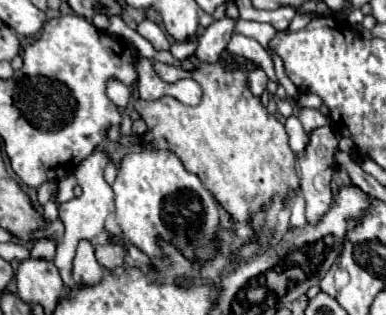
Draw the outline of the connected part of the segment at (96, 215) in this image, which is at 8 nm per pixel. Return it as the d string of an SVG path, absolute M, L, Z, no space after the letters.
M94 151L90 157L86 157L86 159L78 165L78 169L76 169L76 173L74 173L78 185L82 187L82 195L76 197L76 199L72 199L72 201L68 201L68 203L62 203L60 209L58 209L58 211L60 211L60 219L62 219L62 223L66 225L66 233L64 233L64 237L58 241L58 251L56 251L54 261L56 261L56 267L60 269L60 275L62 275L64 283L66 283L66 293L70 291L68 281L70 281L72 257L74 257L74 253L76 253L78 241L80 241L80 239L92 239L92 237L96 237L98 233L102 233L102 231L104 231L106 217L114 211L114 193L112 193L110 185L104 181L104 175L102 175L102 173L104 173L104 167L108 165L108 161L110 161L110 155L108 155L106 151Z

